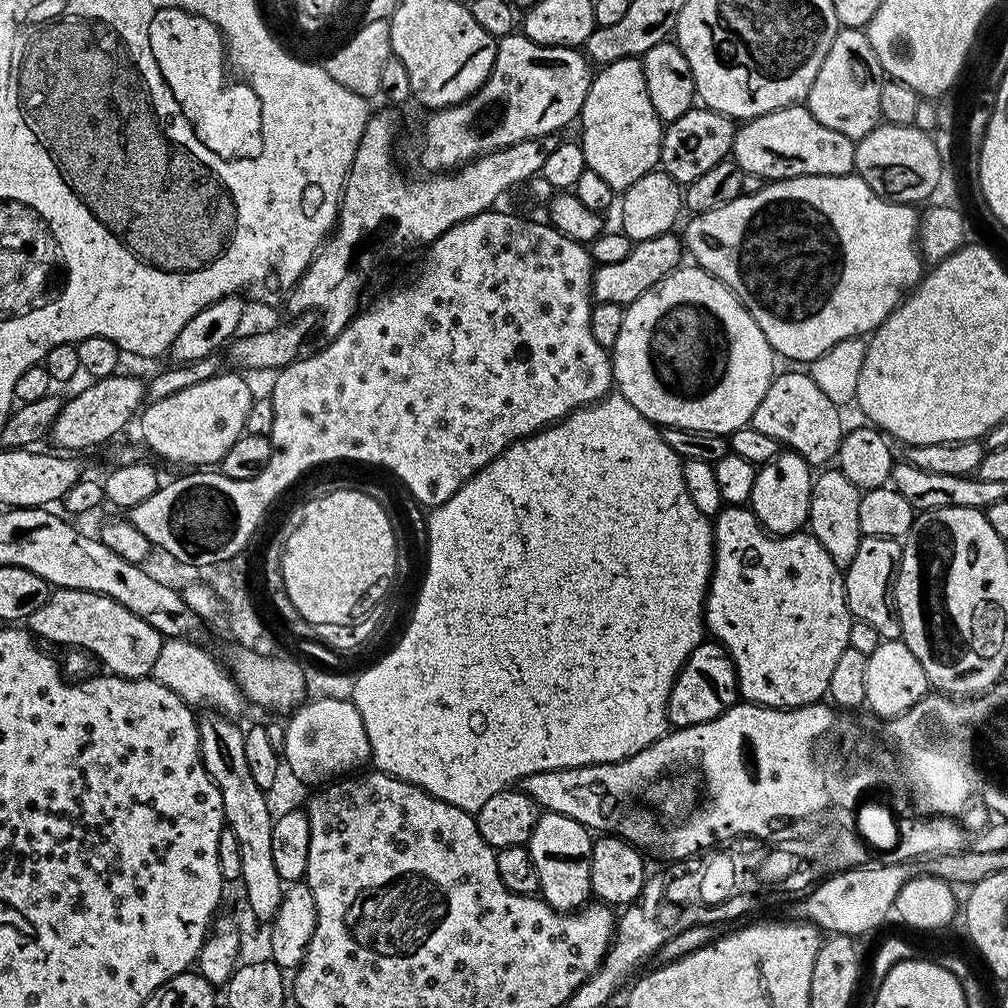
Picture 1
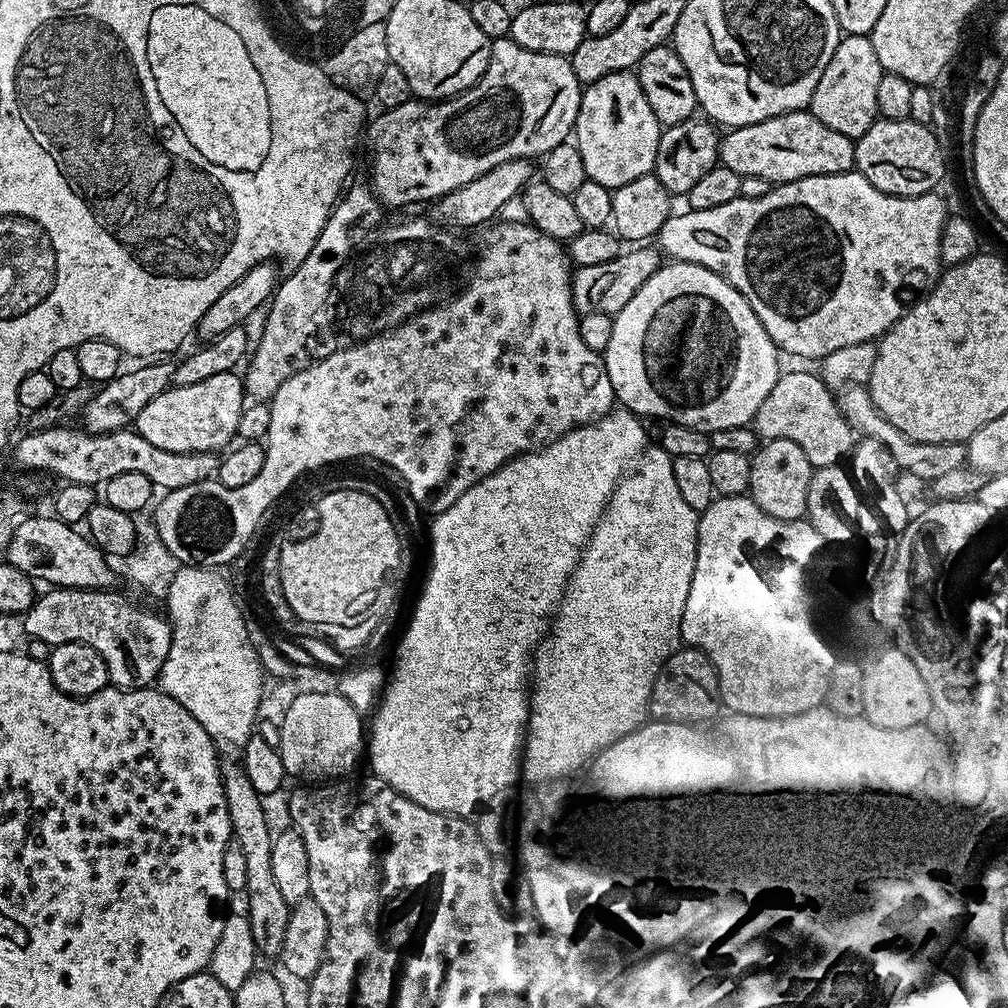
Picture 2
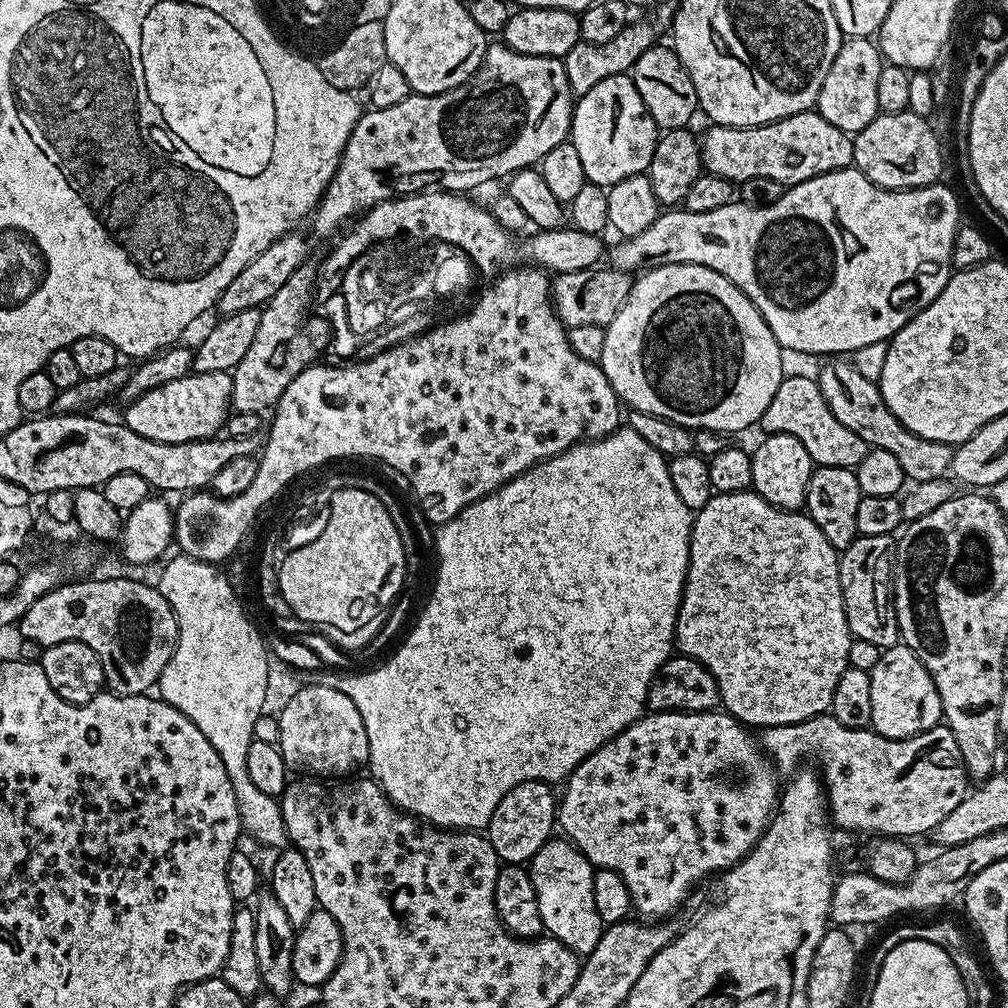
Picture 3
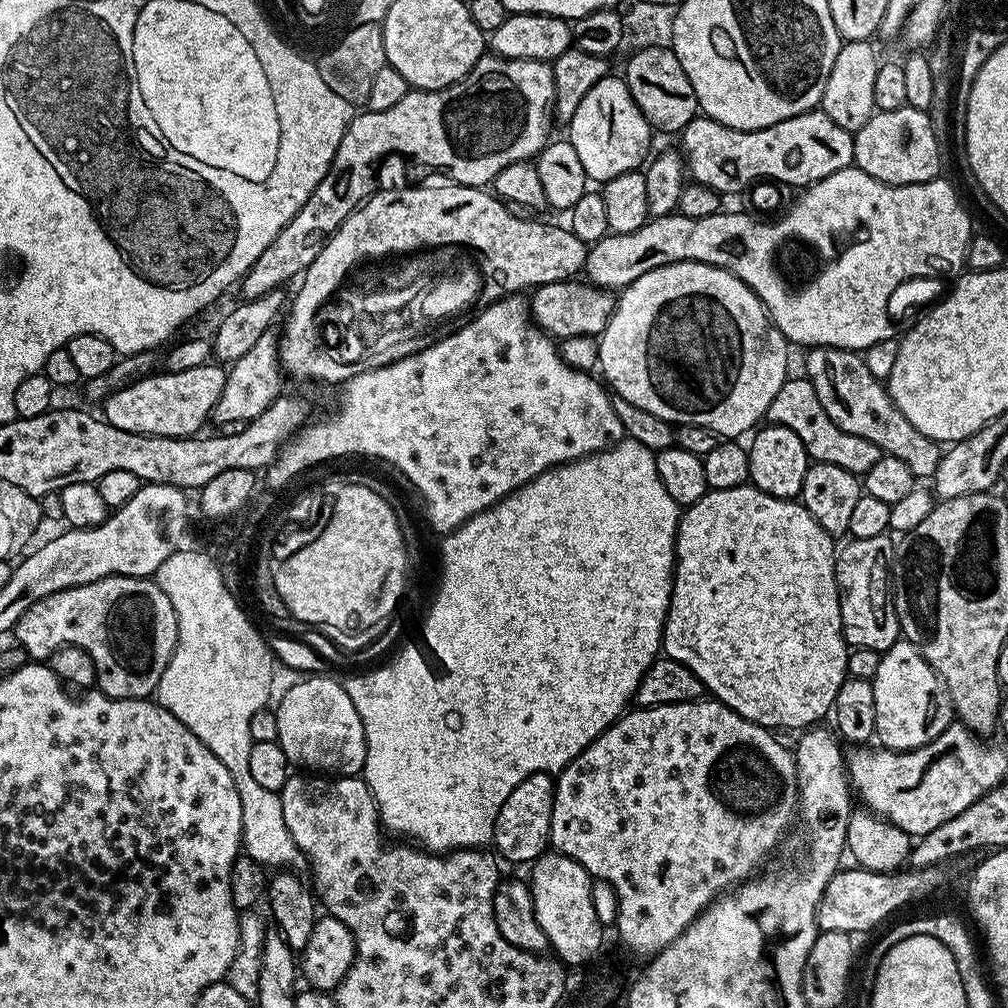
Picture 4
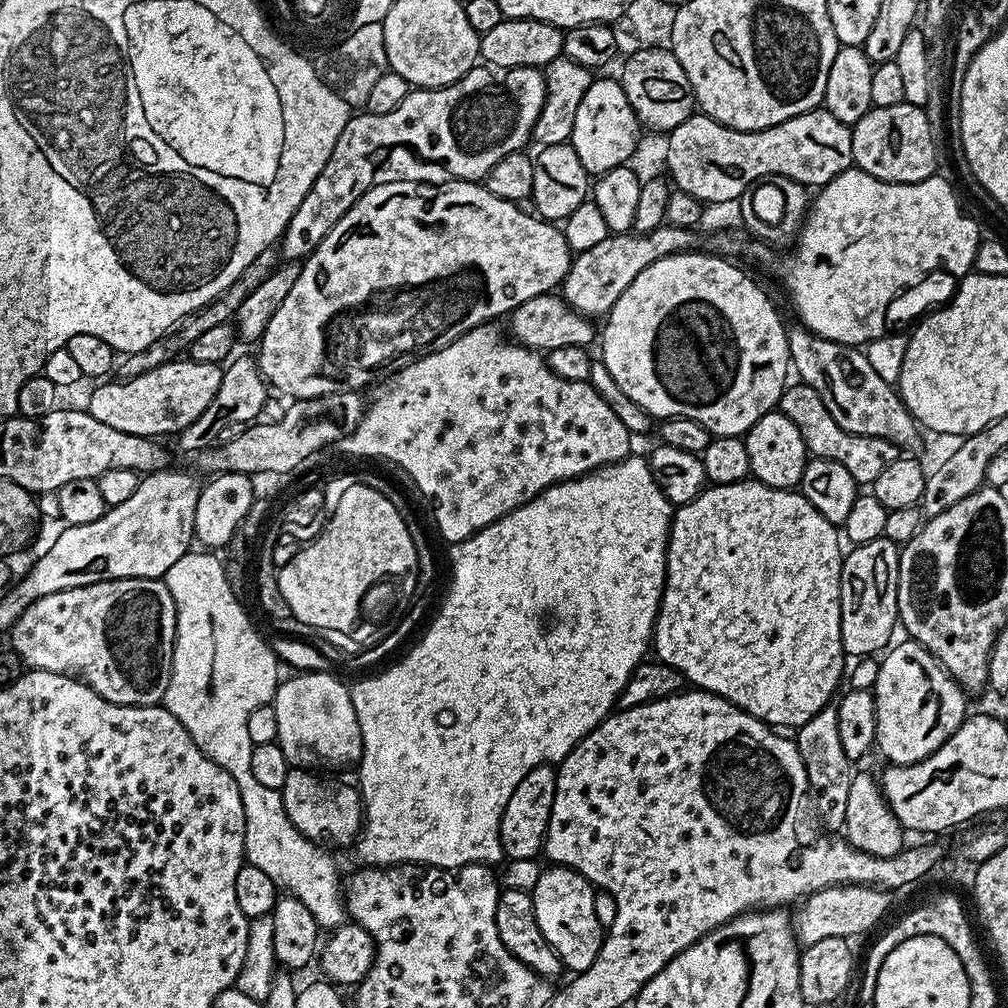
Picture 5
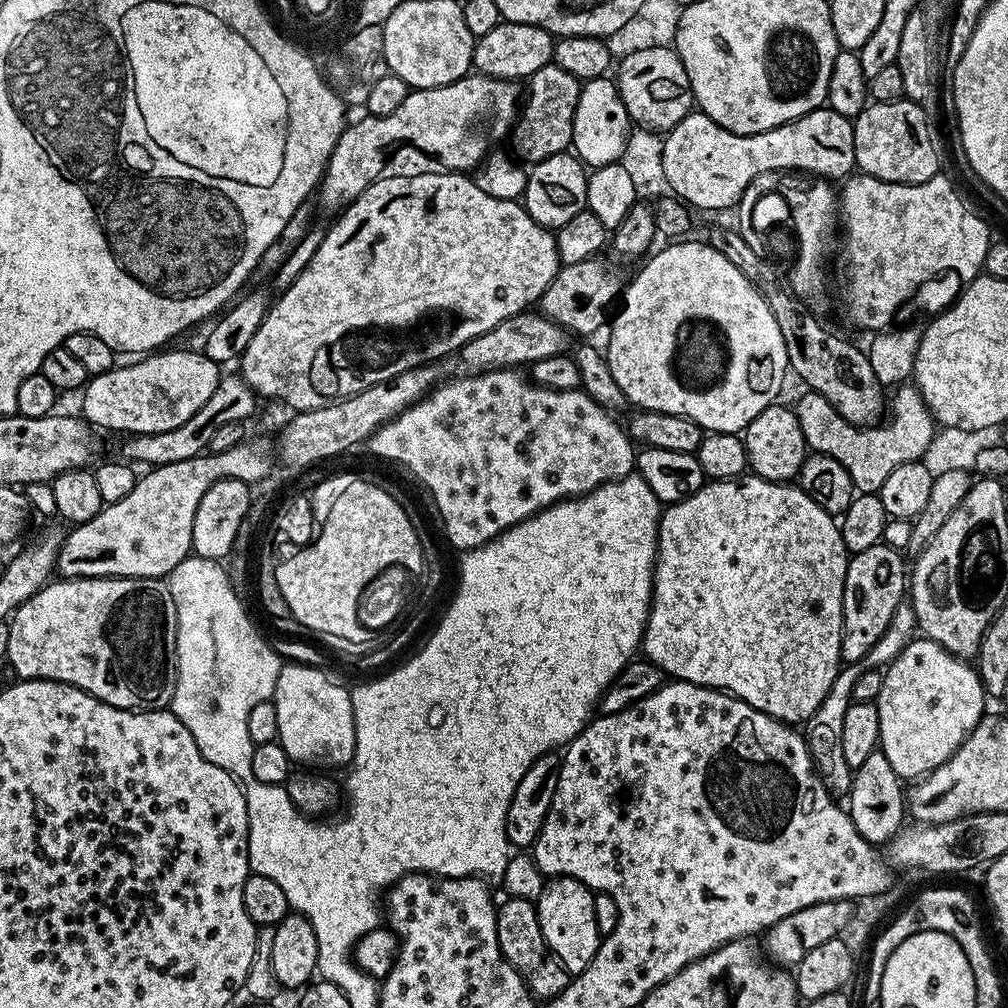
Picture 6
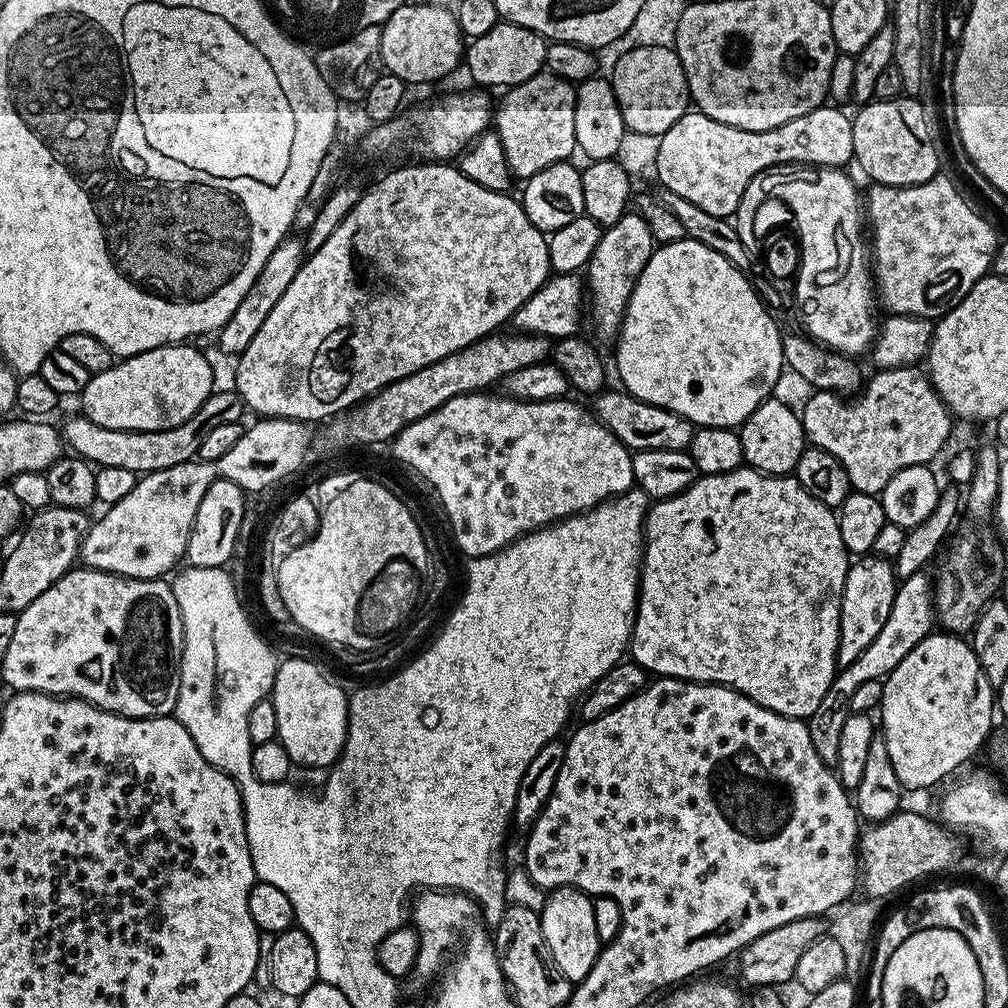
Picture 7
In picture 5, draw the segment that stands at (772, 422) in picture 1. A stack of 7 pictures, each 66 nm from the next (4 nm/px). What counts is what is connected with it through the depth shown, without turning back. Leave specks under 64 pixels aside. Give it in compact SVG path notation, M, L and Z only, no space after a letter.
M789 383L780 396L778 411L786 414L786 418L790 418L794 426L798 426L798 434L802 434L802 442L813 457L838 462L838 466L846 466L846 470L850 470L850 478L854 478L857 485L870 486L878 478L878 474L882 474L882 470L890 466L890 462L898 459L898 449L890 441L855 436L842 430L842 426L838 426L834 418L830 418L830 410L822 406L822 398L818 398L818 394L809 384Z

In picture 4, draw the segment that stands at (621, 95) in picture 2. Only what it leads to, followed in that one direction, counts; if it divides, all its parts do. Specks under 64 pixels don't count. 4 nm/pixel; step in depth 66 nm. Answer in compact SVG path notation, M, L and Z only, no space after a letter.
M615 74L600 79L590 94L578 102L578 110L574 110L574 118L567 128L567 139L578 150L578 159L589 181L607 182L618 178L618 174L635 172L649 159L648 147L652 144L654 129L634 102L627 79L620 77L619 80Z

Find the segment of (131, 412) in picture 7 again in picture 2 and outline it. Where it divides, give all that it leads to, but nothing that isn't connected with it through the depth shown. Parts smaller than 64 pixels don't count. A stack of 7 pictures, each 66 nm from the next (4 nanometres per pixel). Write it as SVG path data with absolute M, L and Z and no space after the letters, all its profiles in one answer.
M235 371L214 374L214 378L194 382L194 386L169 386L146 402L138 414L134 430L146 438L146 442L162 446L162 450L219 453L237 439L238 420L245 405L243 379Z

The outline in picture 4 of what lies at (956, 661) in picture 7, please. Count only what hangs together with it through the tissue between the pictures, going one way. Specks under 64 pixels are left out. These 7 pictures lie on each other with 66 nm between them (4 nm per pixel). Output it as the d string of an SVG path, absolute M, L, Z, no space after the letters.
M899 639L894 646L890 646L882 653L878 662L878 674L872 682L874 690L874 710L876 711L875 739L885 748L891 748L893 752L909 752L915 748L921 748L930 743L946 726L954 722L952 699L944 688L944 684L926 658L913 646L909 640Z

